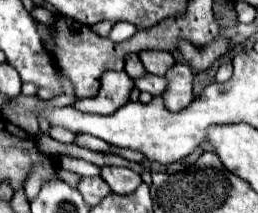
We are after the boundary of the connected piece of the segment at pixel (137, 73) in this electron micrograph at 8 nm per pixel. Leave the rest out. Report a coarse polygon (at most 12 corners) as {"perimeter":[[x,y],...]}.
{"perimeter":[[137,54],[125,56],[125,72],[141,78],[145,68]]}

